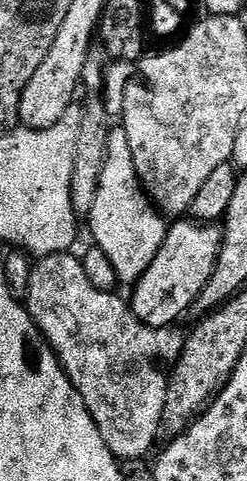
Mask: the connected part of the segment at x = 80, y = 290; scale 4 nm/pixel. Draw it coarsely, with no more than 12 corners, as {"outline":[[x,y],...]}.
{"outline":[[37,258],[23,301],[107,448],[159,441],[158,331],[81,258]]}

